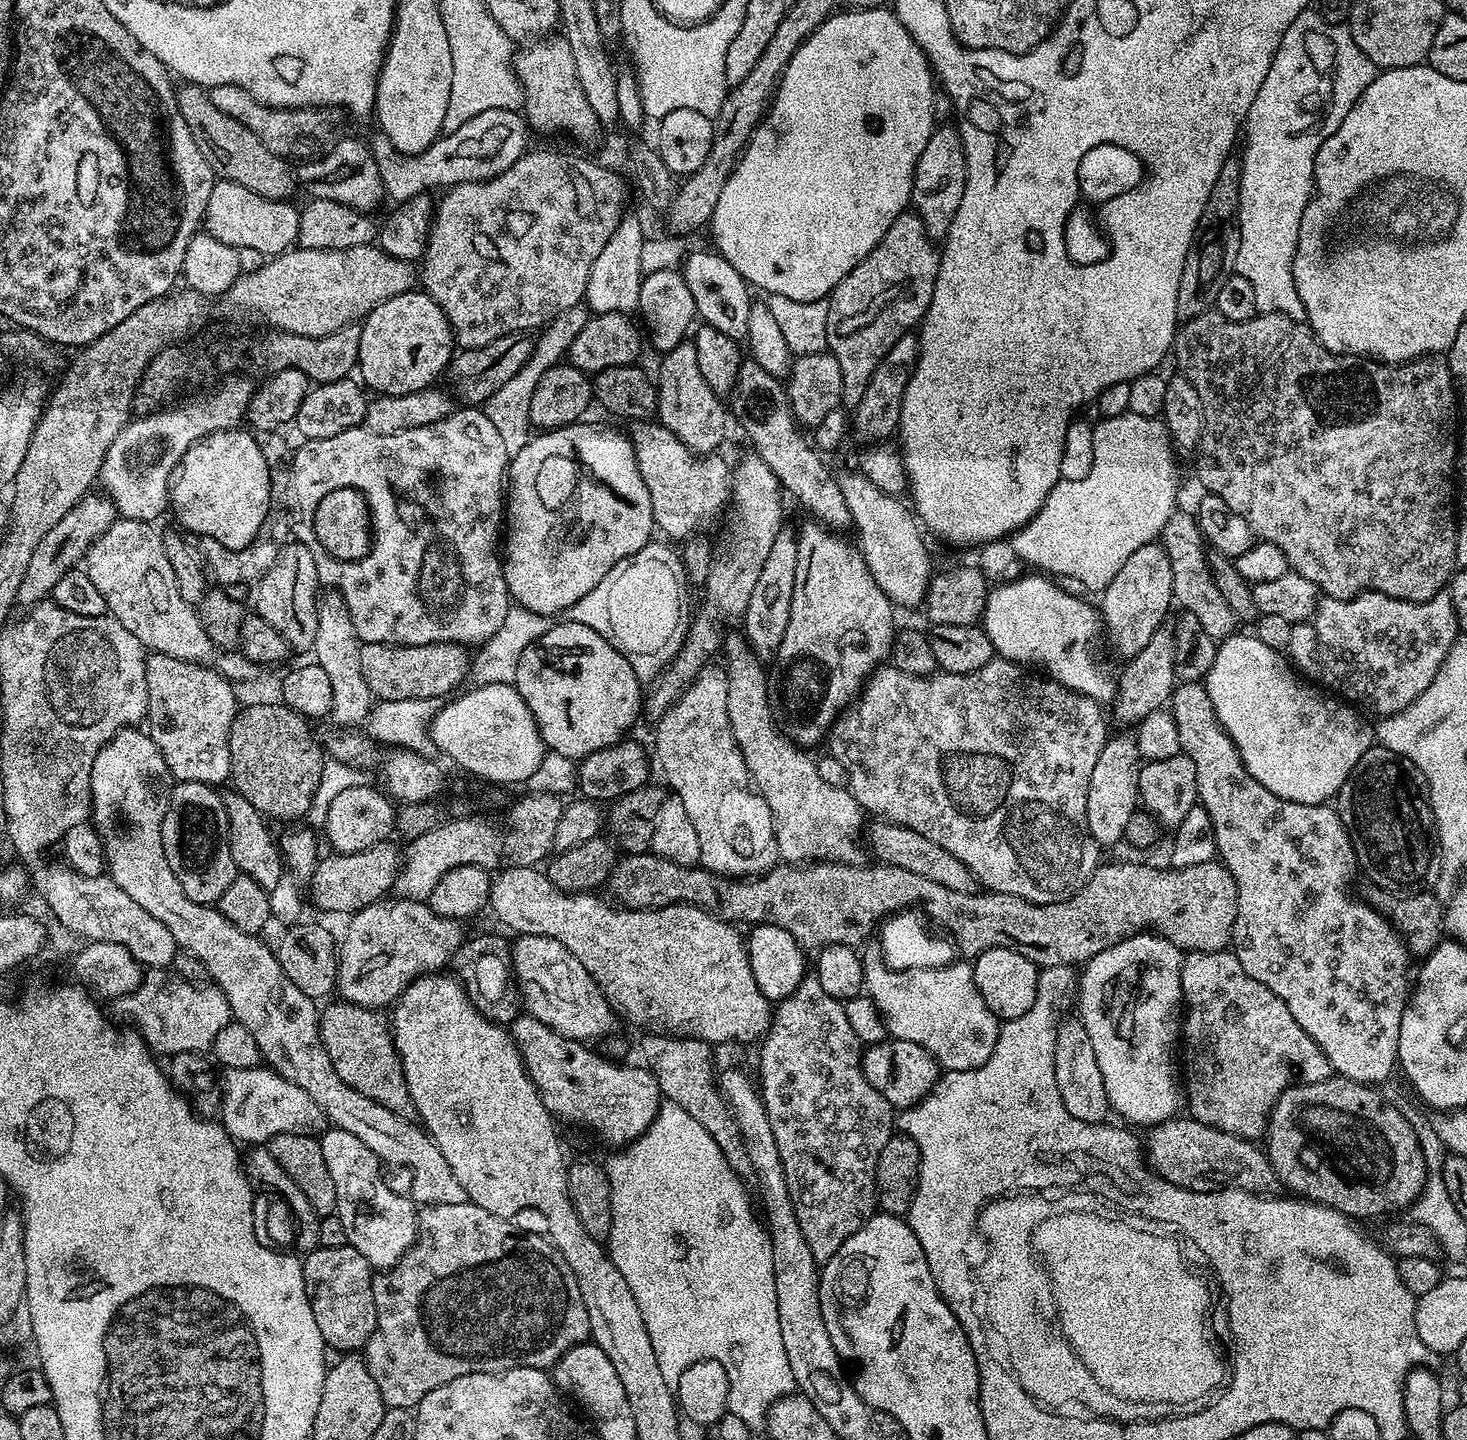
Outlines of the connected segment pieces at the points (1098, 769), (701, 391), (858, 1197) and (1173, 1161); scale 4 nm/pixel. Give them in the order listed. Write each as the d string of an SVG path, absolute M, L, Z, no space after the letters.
M1131 733L1111 735L1103 746L1098 763L1090 776L1086 802L1087 828L1101 847L1110 848L1118 844L1124 837L1130 815L1137 811L1139 801L1137 778L1140 763L1137 742Z
M683 342L669 352L663 353L660 364L660 380L658 376L658 387L656 390L656 411L658 413L659 423L662 423L680 439L686 447L694 454L712 454L717 451L716 448L724 440L724 412L726 416L726 408L722 405L721 397L714 394L714 390L710 390L710 386L706 386L706 378L702 378L702 370L698 366L698 350L695 343Z
M814 974L805 975L798 990L775 1005L772 1025L759 1045L760 1095L764 1097L766 1114L770 1114L770 1126L774 1126L798 1226L802 1226L810 1254L817 1262L834 1258L838 1246L877 1211L876 1163L882 1146L894 1134L894 1109L866 1078L862 1043L855 1036L844 1007L822 990L822 982Z
M1173 1118L1165 1124L1157 1124L1149 1131L1152 1133L1148 1140L1146 1136L1146 1160L1157 1176L1191 1192L1220 1192L1224 1188L1257 1194L1272 1194L1277 1191L1276 1171L1268 1160L1267 1151L1259 1143L1243 1140L1241 1136L1224 1132L1221 1128L1212 1128L1209 1124L1191 1118L1180 1119Z

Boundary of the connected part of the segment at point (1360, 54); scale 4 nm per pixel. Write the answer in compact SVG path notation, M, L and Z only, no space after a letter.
M1309 10L1298 14L1298 18L1294 18L1294 22L1290 22L1290 30L1286 30L1286 34L1282 34L1282 42L1274 54L1274 62L1270 62L1270 74L1266 74L1266 82L1262 82L1262 90L1258 90L1258 98L1254 98L1254 102L1248 111L1248 117L1244 120L1244 127L1242 129L1244 156L1241 155L1239 157L1240 215L1238 217L1238 227L1240 229L1240 245L1238 246L1235 271L1242 278L1246 278L1246 282L1250 282L1250 286L1254 286L1254 302L1256 303L1257 313L1280 312L1283 316L1291 316L1293 318L1304 316L1304 307L1298 298L1296 287L1294 286L1292 263L1294 262L1294 254L1298 246L1298 234L1300 233L1302 214L1306 210L1308 203L1314 199L1314 185L1312 182L1314 158L1318 154L1322 142L1326 142L1326 138L1330 138L1330 134L1334 134L1334 130L1338 130L1338 126L1342 126L1342 118L1346 118L1346 114L1350 114L1354 102L1358 102L1362 90L1366 90L1366 86L1370 86L1370 82L1376 75L1378 75L1376 63L1360 49L1358 42L1354 42L1352 29L1344 24L1326 22L1320 17L1319 11Z

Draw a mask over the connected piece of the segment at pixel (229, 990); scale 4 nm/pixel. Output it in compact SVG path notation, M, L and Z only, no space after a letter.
M139 727L123 728L112 741L104 745L103 750L94 758L92 767L92 815L99 839L102 841L102 852L106 857L106 872L134 898L143 910L154 914L170 934L174 934L177 949L194 953L204 964L204 971L209 977L213 976L215 983L224 991L224 999L232 1007L235 1023L246 1026L250 1034L254 1034L254 1042L258 1042L260 1054L267 1067L278 1073L282 1078L302 1086L306 1094L310 1094L324 1114L329 1125L346 1130L359 1138L367 1148L380 1159L381 1165L393 1164L396 1168L408 1168L412 1175L413 1201L421 1205L426 1204L467 1204L469 1203L466 1190L462 1190L462 1182L454 1178L454 1170L450 1170L450 1162L442 1158L442 1150L424 1131L419 1123L411 1119L394 1114L394 1110L386 1110L374 1098L366 1098L366 1094L358 1094L342 1078L338 1078L338 1070L330 1062L330 1054L320 1037L320 1018L317 1001L312 1000L286 974L280 965L279 955L272 952L260 941L259 935L238 930L220 913L219 907L199 904L186 898L186 890L178 882L174 870L170 870L170 862L166 858L166 850L162 846L162 822L166 818L168 799L173 786L172 771L166 766L166 758L158 750L147 731Z

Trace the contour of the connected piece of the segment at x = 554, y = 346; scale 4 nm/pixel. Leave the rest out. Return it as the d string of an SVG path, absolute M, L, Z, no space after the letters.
M577 306L556 317L549 324L545 324L539 335L535 337L532 357L528 359L526 366L522 370L518 370L518 374L514 374L498 390L494 390L494 394L490 394L490 398L484 401L482 411L488 415L490 422L494 422L498 434L506 446L506 454L509 458L516 456L518 450L522 450L522 446L526 446L529 442L530 431L528 432L528 428L530 429L532 424L530 402L534 398L534 390L538 390L538 382L542 380L542 374L561 363L562 357L567 353L568 347L572 345L574 337L582 330L589 315L587 307Z

